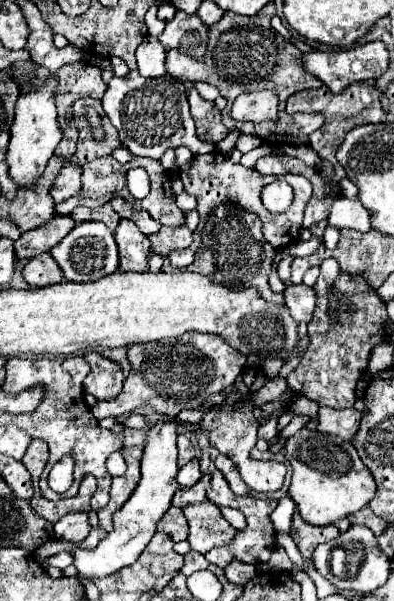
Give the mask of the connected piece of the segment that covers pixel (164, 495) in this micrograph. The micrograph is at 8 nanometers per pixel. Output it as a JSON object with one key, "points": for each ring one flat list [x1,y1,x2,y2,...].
{"points":[[211,407,201,409,185,409,176,420,157,422,147,432,147,442,141,458,141,480,131,494,131,498,123,504,121,510,113,514,113,530,97,544,97,548,75,548,73,564,77,568,77,580,95,580,99,576,109,576,129,564,133,564,145,546,151,542,155,534,157,522,163,518,165,510,169,510,173,494,177,492,177,446,176,425,178,422,198,423]]}

